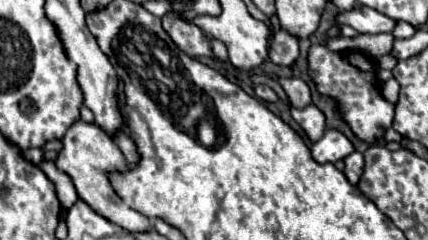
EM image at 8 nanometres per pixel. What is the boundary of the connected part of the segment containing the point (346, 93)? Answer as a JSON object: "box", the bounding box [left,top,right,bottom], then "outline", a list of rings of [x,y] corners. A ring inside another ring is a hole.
{"box":[309,45,395,143],"outline":[[[313,45],[309,49],[309,75],[317,83],[321,95],[331,95],[339,101],[345,121],[359,139],[367,143],[377,143],[391,127],[395,105],[381,95],[375,81],[375,65],[369,57],[361,53],[335,53],[327,47]]]}

